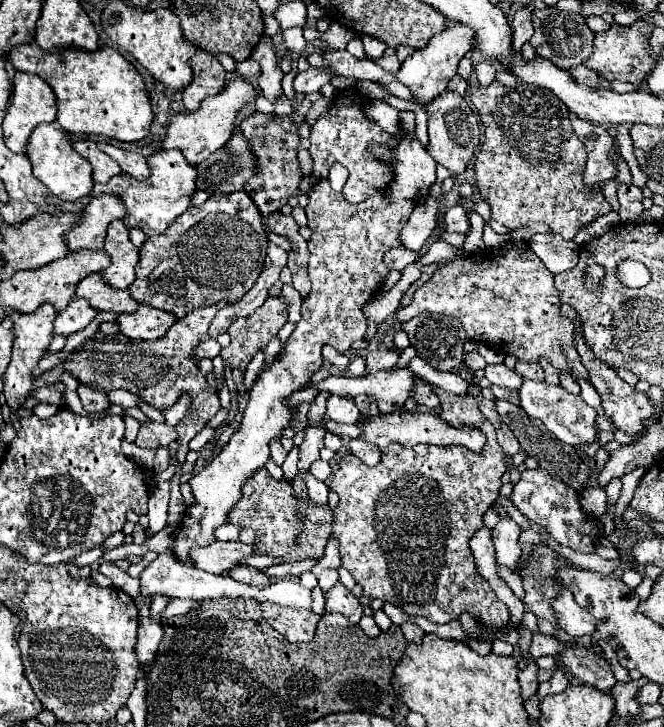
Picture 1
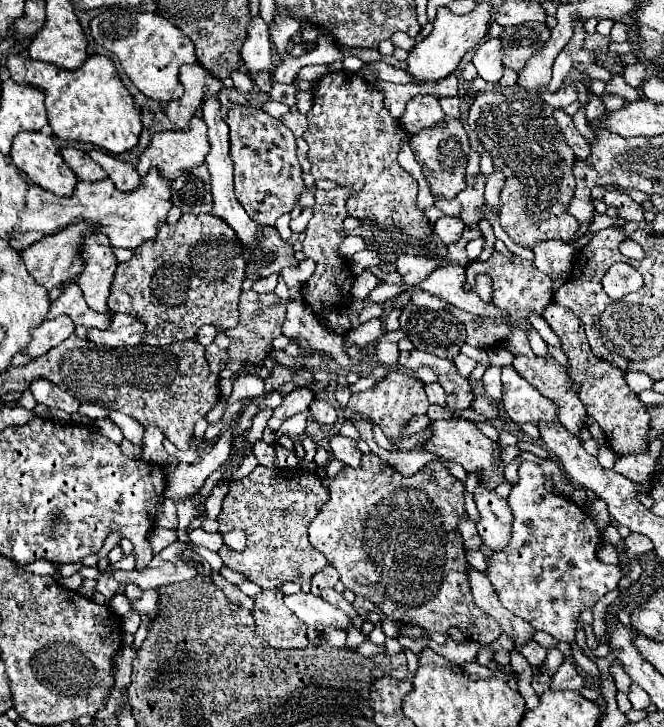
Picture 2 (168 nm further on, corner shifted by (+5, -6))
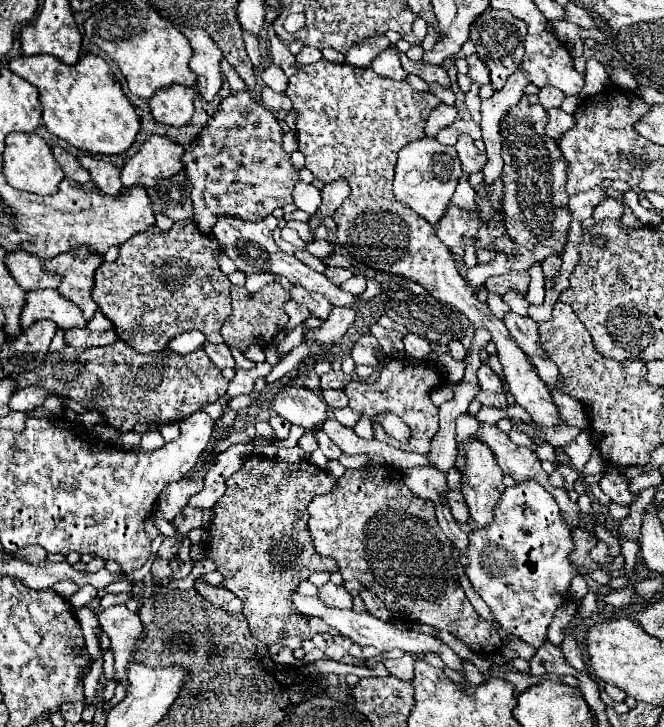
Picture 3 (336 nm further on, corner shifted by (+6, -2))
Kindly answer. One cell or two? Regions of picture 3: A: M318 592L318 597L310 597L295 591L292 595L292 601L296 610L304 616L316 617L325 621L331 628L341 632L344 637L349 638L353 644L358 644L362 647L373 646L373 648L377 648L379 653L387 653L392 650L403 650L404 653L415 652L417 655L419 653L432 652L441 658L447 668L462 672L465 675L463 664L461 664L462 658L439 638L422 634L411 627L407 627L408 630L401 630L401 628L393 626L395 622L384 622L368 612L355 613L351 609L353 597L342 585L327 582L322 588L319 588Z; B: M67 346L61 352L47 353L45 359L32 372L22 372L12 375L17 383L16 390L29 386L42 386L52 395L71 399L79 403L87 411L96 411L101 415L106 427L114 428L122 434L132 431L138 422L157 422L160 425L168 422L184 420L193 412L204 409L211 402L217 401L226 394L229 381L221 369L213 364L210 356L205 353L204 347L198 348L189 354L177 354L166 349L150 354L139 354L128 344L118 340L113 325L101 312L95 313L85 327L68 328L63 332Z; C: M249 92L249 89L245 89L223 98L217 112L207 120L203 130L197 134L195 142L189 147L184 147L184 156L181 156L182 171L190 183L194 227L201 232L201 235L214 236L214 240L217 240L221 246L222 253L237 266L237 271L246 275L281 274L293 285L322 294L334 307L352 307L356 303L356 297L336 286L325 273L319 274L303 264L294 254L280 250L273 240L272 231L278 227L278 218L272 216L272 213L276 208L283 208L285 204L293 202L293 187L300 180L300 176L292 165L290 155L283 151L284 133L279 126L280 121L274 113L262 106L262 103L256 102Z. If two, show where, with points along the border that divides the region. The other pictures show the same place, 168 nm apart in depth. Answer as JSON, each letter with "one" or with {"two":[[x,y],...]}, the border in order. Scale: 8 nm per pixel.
{"A":{"two":[[317,597],[320,597],[332,607],[350,609]]},"B":{"two":[[117,338],[109,345],[86,347],[83,350],[78,350],[72,346],[66,347]]},"C":{"two":[[271,215],[269,214],[258,221],[220,217],[211,230],[212,234]]}}

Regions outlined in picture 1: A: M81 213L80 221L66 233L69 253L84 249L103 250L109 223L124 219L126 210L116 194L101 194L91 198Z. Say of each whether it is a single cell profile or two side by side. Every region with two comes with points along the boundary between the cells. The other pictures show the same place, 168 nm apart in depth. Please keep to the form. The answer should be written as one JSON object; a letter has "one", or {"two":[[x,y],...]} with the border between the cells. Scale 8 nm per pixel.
{"A":"one"}

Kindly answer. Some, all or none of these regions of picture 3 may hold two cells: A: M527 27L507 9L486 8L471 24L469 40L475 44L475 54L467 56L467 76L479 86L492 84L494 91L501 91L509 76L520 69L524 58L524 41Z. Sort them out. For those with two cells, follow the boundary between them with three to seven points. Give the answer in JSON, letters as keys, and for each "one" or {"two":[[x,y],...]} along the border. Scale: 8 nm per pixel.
{"A":{"two":[[475,53],[487,68],[490,83]]}}

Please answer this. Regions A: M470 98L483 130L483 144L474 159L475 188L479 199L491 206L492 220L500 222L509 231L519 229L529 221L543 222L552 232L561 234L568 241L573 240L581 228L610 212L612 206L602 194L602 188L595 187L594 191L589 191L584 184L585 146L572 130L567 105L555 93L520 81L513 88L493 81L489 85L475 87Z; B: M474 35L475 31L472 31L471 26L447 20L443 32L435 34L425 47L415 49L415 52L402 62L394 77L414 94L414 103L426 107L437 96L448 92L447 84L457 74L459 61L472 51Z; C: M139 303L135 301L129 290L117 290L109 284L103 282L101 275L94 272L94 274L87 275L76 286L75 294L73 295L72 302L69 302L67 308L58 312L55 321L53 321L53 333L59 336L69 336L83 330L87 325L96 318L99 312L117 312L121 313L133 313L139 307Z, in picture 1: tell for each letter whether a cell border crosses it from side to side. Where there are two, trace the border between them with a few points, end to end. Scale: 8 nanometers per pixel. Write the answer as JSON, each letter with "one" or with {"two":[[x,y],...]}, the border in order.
{"A":"one","B":"one","C":{"two":[[72,300],[82,297],[98,312]]}}

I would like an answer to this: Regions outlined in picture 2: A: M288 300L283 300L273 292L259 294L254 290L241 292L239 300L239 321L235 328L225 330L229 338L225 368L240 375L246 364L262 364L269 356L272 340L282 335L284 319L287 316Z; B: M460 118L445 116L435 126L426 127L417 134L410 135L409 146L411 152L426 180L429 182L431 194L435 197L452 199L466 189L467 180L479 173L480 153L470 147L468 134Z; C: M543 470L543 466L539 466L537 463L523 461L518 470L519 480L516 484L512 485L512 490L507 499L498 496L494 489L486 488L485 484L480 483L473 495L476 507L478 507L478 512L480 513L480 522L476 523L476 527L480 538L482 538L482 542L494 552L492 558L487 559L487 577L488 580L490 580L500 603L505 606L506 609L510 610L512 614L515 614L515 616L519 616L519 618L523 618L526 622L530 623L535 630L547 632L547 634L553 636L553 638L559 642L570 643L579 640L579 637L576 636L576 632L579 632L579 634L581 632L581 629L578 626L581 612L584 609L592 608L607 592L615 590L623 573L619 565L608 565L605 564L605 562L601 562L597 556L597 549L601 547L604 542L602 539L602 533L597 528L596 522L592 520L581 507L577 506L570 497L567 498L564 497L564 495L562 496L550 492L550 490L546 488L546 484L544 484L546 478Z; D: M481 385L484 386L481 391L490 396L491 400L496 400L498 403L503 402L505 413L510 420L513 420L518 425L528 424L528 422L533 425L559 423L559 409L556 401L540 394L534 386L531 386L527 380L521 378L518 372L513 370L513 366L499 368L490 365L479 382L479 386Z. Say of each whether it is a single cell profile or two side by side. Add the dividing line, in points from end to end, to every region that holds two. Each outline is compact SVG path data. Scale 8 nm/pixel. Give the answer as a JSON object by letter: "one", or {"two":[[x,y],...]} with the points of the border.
{"A":"one","B":{"two":[[472,150],[467,158],[464,171],[466,180]]},"C":{"two":[[507,499],[506,502],[512,514],[510,537],[506,545],[500,551],[494,553]]},"D":{"two":[[501,368],[501,384],[502,400]]}}

